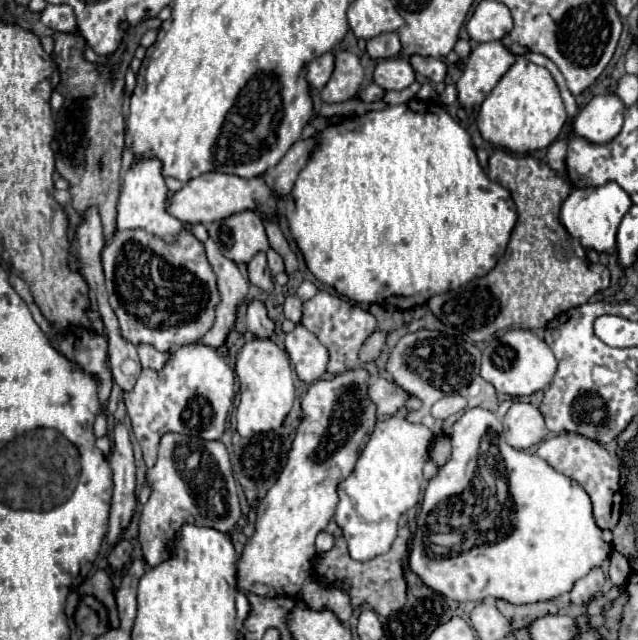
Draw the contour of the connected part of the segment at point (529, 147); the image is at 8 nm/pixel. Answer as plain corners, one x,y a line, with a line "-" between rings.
517,57
511,69
501,77
489,97
481,103
477,115
481,137
513,153
531,153
549,147
557,139
565,121
567,113
555,79
545,67
539,67
525,57

